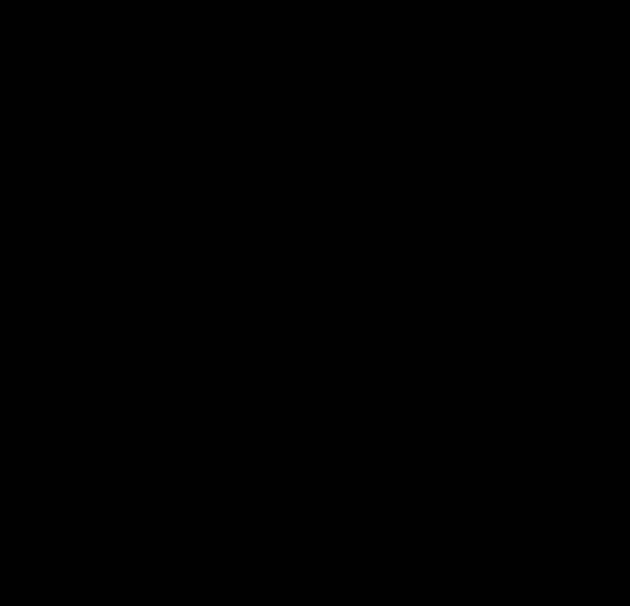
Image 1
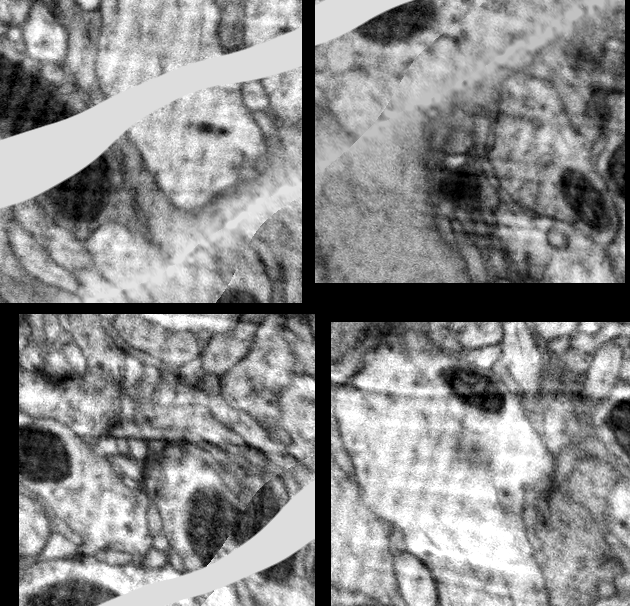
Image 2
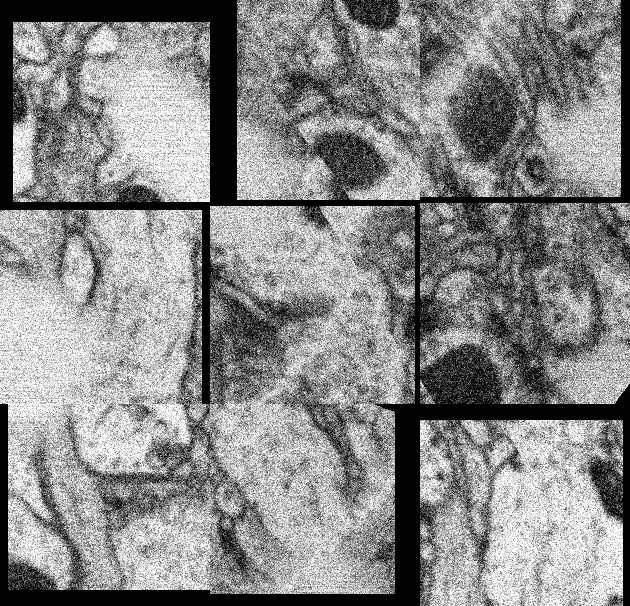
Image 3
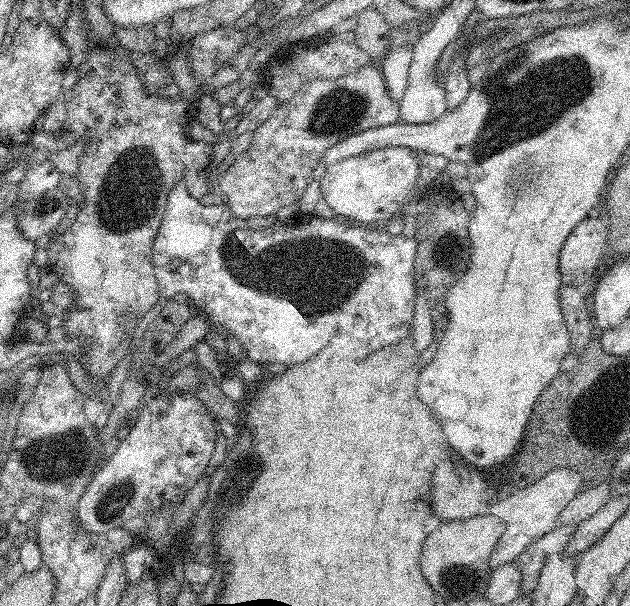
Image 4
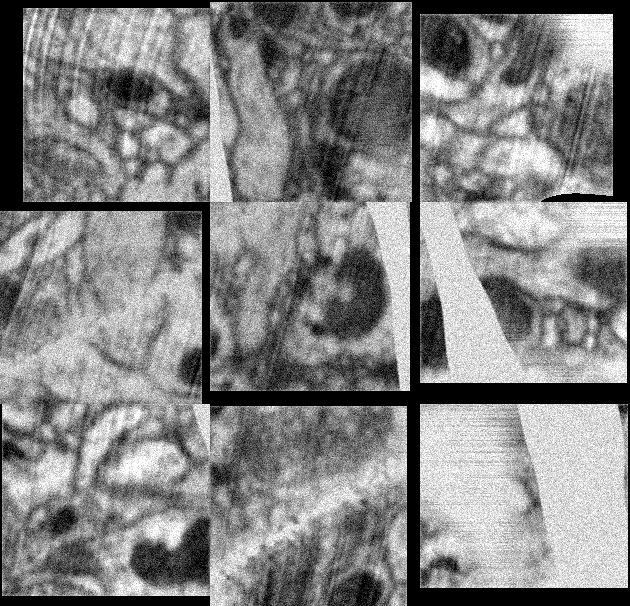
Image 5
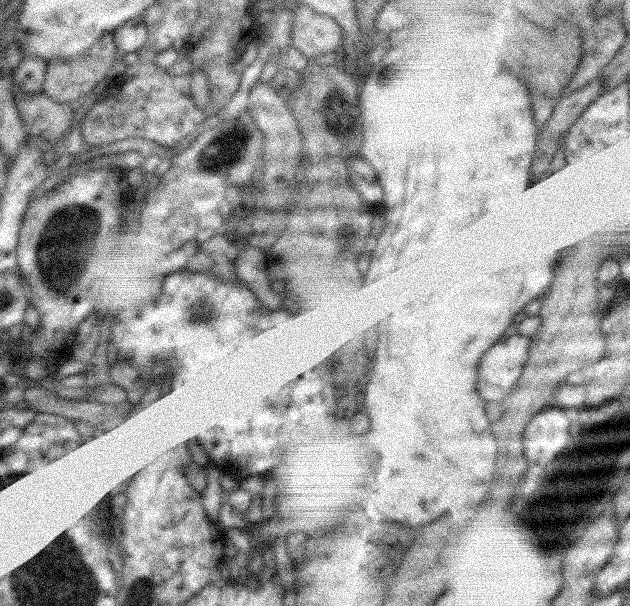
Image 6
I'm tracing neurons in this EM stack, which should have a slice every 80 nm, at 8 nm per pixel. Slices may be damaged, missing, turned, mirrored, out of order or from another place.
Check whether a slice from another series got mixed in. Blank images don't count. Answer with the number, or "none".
5

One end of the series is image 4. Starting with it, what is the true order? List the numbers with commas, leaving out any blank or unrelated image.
4, 2, 3, 6

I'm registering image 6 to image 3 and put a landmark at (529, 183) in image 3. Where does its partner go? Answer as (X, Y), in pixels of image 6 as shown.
(4, 319)

